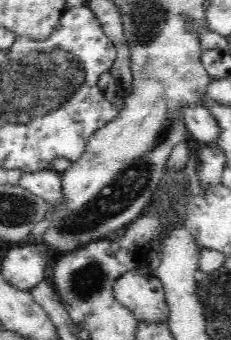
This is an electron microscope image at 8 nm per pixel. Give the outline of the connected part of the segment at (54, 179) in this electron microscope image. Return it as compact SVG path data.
M51 168L23 172L18 185L45 199L48 207L59 207L63 203L62 174Z

